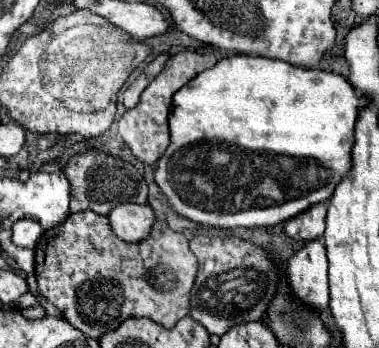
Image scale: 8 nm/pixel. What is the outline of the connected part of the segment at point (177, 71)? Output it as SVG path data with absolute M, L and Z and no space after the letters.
M182 50L178 54L174 54L164 70L148 84L148 88L142 92L140 102L126 110L122 114L122 118L118 120L118 132L122 136L122 140L126 142L126 146L132 150L132 154L142 162L142 164L152 164L156 166L160 156L166 152L168 144L170 144L170 136L168 136L168 112L170 112L170 104L172 104L172 96L176 90L180 90L184 84L188 84L196 74L200 74L202 70L208 70L216 64L216 58L212 54L198 54L198 52L188 52Z

